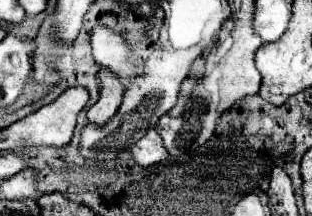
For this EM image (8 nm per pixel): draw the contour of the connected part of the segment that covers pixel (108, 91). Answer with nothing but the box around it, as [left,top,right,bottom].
[87,67,125,125]

